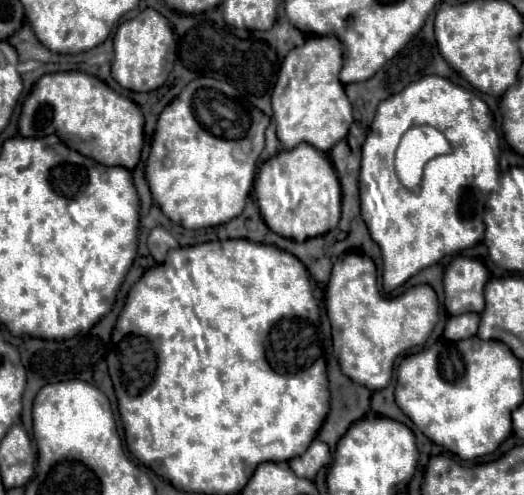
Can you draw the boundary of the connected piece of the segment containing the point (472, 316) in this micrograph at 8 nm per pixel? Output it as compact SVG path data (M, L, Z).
M469 312L469 314L461 314L461 316L453 316L449 318L447 326L445 326L445 338L449 340L463 340L469 336L477 334L477 326L479 326L479 314Z

